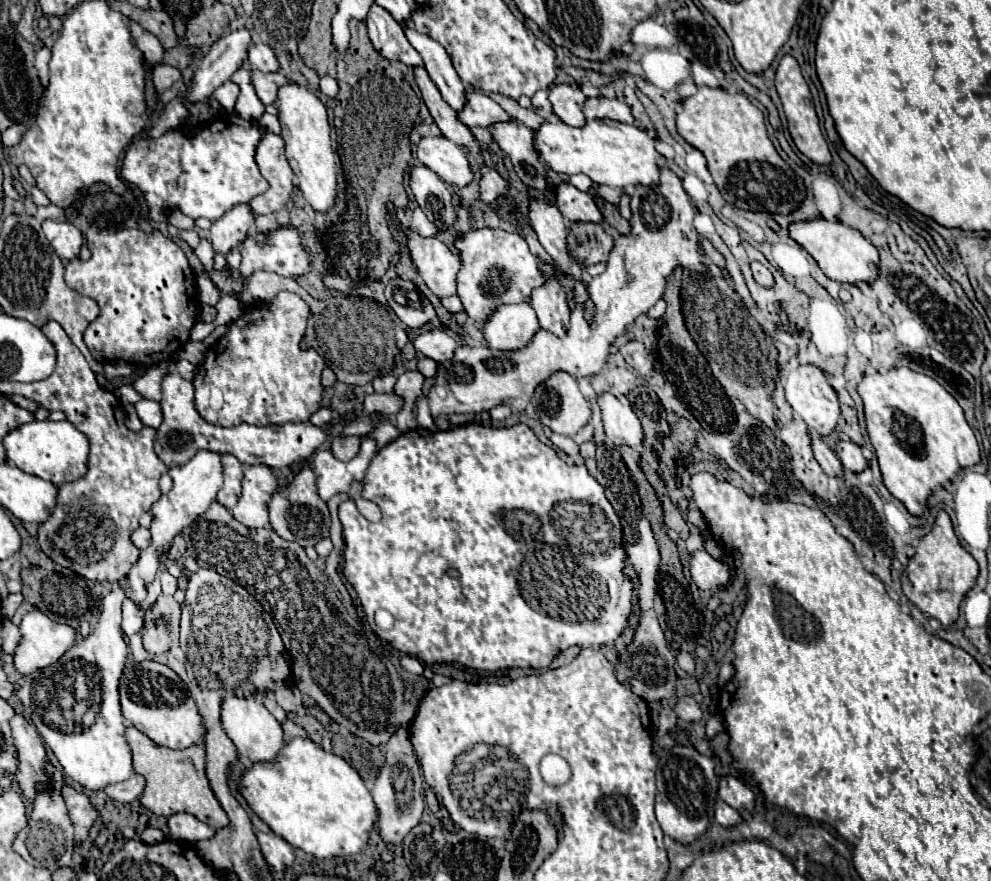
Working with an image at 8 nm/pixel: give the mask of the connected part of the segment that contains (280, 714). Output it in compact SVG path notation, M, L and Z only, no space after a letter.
M268 695L266 701L264 701L264 705L266 705L266 709L274 715L274 719L276 719L278 723L282 723L282 721L286 719L286 711L284 711L276 701L274 701L274 695Z

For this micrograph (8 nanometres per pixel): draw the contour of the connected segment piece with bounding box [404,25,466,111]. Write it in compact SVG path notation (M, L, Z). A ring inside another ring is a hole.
M404 25L404 33L406 33L408 41L412 43L412 47L424 59L424 67L426 67L430 79L434 81L434 85L438 87L438 91L442 93L442 99L452 109L458 111L464 105L466 85L458 77L458 73L454 71L452 61L446 55L444 47L440 43L436 43L434 39L430 39L428 35L422 35L422 33L418 33L416 29L412 29L408 25Z

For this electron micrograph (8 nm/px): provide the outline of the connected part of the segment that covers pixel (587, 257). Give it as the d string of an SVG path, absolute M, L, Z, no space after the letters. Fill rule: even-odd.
M576 221L568 233L568 253L570 257L586 269L598 261L606 261L612 249L612 235L598 223Z

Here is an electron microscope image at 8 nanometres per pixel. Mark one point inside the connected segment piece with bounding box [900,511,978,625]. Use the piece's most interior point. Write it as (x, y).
(937, 578)

